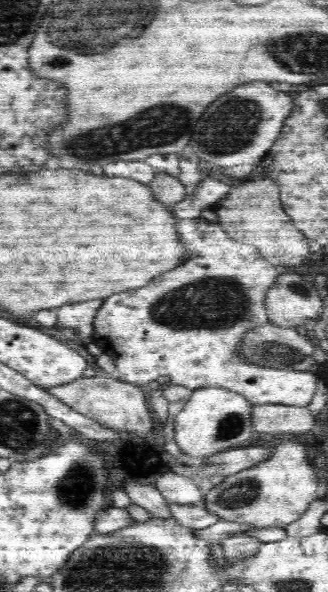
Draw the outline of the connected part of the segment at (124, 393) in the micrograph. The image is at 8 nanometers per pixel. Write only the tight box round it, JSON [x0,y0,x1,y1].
[46,368,156,437]

